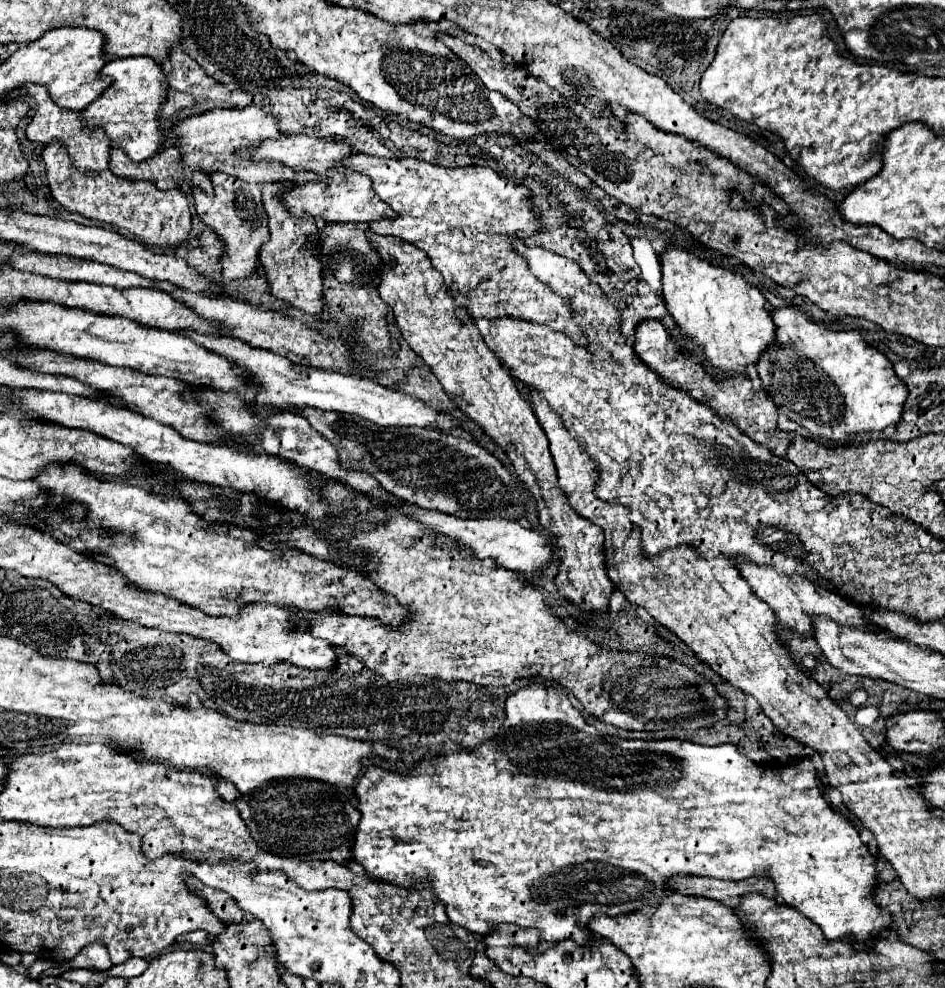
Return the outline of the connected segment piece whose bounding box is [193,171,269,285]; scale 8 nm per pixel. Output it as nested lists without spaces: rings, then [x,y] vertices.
[[[221,171],[211,173],[211,183],[213,183],[213,195],[205,195],[203,191],[193,191],[193,197],[201,221],[213,227],[213,231],[227,247],[227,255],[223,255],[221,263],[223,263],[223,281],[231,285],[249,277],[257,269],[259,247],[263,245],[263,241],[269,239],[267,213],[261,203],[261,185],[243,183],[237,177],[231,177]]]

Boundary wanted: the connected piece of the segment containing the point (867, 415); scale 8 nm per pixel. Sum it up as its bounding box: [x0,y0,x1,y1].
[755,307,907,441]

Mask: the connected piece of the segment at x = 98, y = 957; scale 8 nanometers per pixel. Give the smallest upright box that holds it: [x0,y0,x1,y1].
[79,941,113,971]

